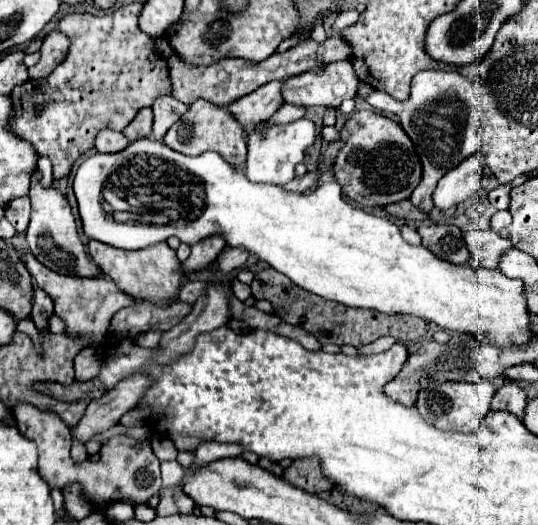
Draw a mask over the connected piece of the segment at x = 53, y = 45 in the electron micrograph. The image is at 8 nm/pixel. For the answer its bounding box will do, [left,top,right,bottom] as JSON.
[29,30,69,80]

